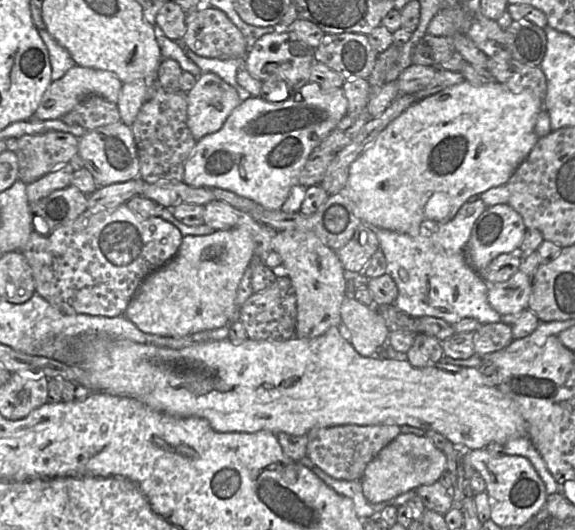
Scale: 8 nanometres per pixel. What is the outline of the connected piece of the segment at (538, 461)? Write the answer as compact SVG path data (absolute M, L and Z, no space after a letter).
M519 437L504 444L504 453L508 455L521 455L530 460L535 470L546 486L547 495L557 491L557 482L548 470L544 459L534 447L529 437Z

